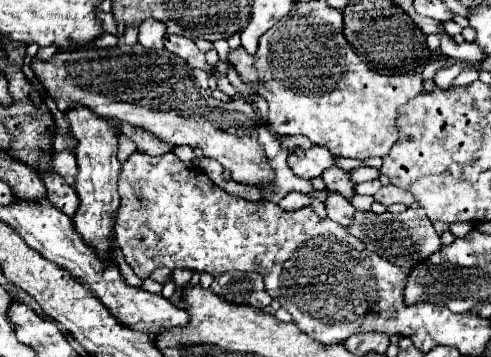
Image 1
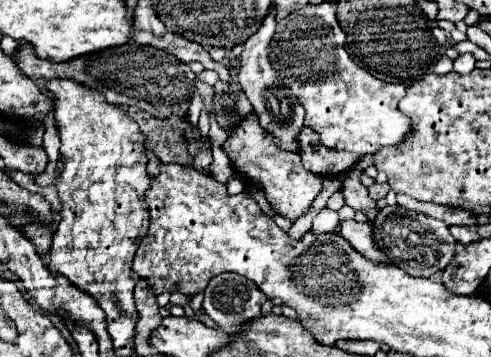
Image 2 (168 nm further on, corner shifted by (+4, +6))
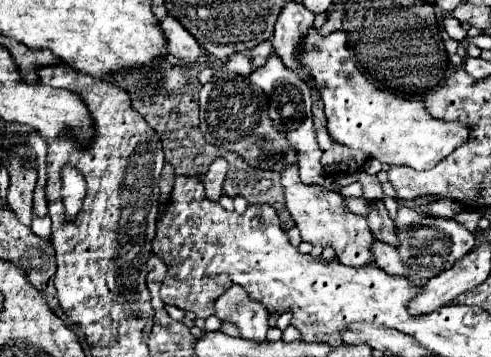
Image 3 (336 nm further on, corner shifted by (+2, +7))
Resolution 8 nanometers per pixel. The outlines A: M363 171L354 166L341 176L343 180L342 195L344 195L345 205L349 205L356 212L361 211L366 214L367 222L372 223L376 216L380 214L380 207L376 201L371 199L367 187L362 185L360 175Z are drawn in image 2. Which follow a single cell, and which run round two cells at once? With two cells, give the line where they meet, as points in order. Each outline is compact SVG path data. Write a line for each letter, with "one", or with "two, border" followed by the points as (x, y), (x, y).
A: one

